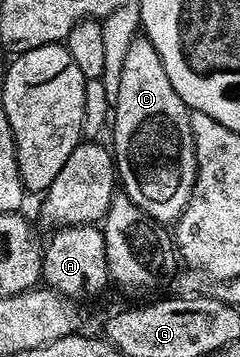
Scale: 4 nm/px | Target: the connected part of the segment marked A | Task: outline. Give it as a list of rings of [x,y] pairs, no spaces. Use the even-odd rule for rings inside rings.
[[[101,226],[59,227],[53,234],[42,252],[42,279],[45,286],[75,301],[96,298],[105,289],[106,283],[108,287],[111,282]]]

